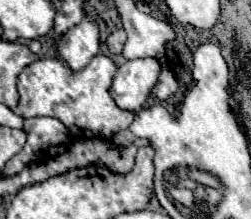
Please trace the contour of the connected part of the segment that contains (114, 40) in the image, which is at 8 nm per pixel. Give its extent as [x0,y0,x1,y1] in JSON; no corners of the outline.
[107,29,125,55]

